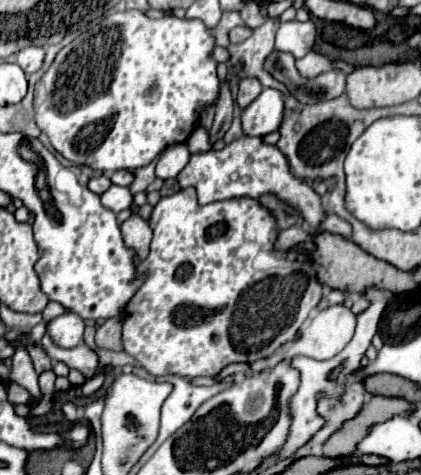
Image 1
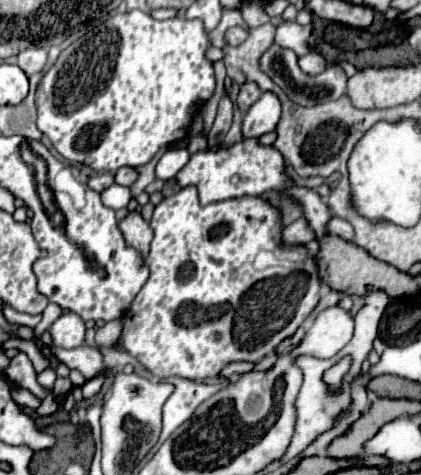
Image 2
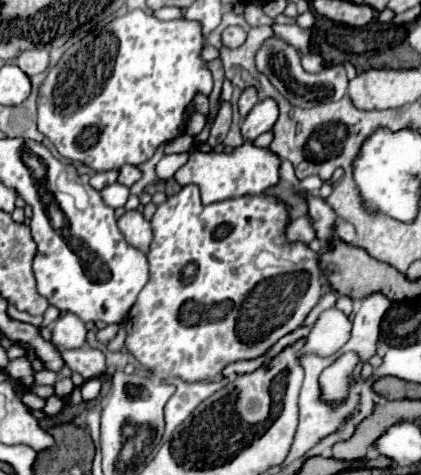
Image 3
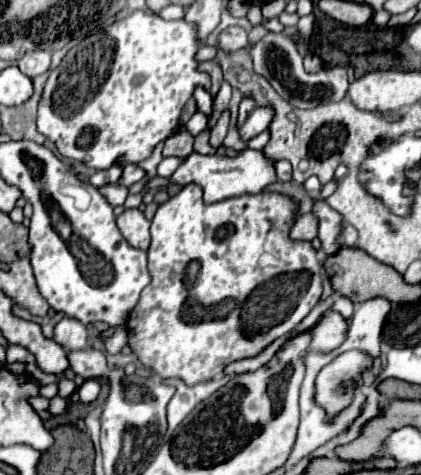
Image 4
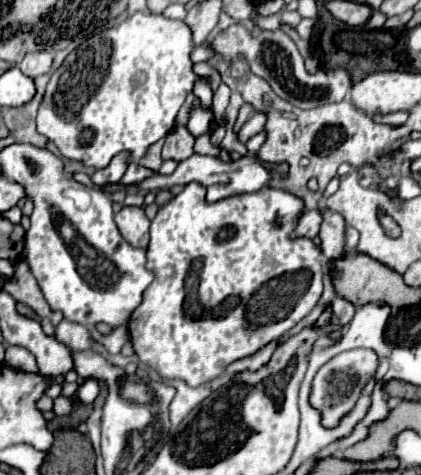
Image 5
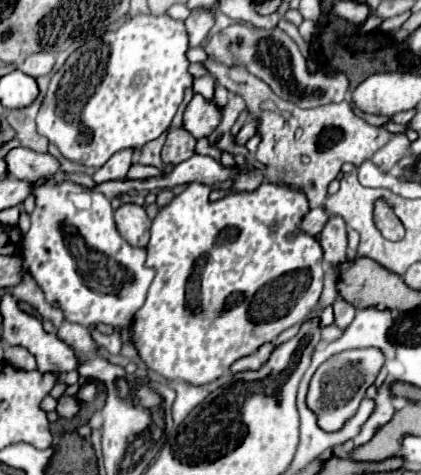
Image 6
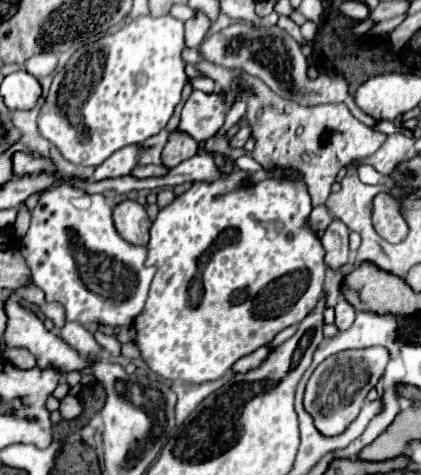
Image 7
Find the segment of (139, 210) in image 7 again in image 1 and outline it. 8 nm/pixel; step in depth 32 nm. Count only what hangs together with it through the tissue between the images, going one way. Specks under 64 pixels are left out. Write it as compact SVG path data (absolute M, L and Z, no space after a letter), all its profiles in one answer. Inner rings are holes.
M132 212L132 216L120 224L120 230L124 236L124 244L136 250L138 262L144 260L148 256L148 248L152 242L152 228L148 226L148 222L142 220L136 212Z

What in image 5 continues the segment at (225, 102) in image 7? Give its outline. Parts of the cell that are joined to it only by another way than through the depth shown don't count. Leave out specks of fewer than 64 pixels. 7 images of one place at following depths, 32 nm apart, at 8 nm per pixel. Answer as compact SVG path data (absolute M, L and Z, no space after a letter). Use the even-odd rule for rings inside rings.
M196 98L192 102L192 108L190 108L190 118L188 118L188 132L198 138L202 134L210 134L212 132L212 124L214 124L214 110L212 108L204 108L200 104L200 100Z

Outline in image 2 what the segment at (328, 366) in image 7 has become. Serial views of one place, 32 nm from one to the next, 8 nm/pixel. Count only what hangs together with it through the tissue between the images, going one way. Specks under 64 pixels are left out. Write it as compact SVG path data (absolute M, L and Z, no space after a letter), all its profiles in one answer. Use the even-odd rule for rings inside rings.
M344 356L342 360L338 360L332 368L328 368L324 372L322 380L324 380L324 384L328 386L328 390L332 394L338 394L342 390L342 386L344 386L344 374L350 370L350 366L352 366L352 358Z

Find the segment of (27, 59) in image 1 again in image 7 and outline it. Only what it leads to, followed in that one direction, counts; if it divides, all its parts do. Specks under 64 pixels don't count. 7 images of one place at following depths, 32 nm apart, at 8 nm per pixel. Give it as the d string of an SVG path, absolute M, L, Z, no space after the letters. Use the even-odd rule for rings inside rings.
M36 54L36 56L32 56L26 64L24 64L24 70L26 72L30 72L32 76L36 76L36 78L44 78L44 76L48 76L48 74L52 74L54 70L56 70L56 66L58 66L58 58L54 56L54 54Z

